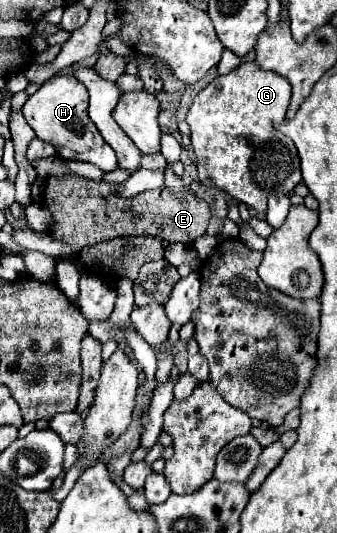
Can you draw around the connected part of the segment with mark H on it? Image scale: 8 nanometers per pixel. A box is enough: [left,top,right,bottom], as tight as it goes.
[21,75,117,171]

